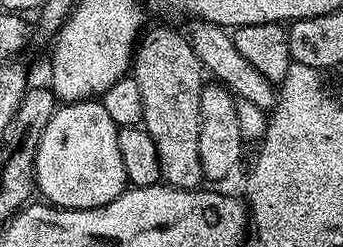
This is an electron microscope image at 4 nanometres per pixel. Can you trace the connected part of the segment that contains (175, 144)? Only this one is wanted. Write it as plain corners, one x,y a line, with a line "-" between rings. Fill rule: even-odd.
165,25
146,28
135,50
131,76
139,83
143,95
143,128
149,132
159,151
161,181
177,189
200,189
206,180
203,163
199,159
199,103
207,84
207,73
195,55
193,45
184,32

